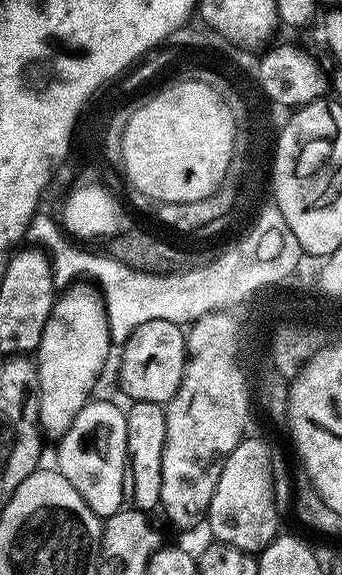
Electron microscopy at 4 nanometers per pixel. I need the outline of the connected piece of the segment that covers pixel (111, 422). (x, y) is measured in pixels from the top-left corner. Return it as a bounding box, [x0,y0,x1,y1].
[55,400,128,519]

